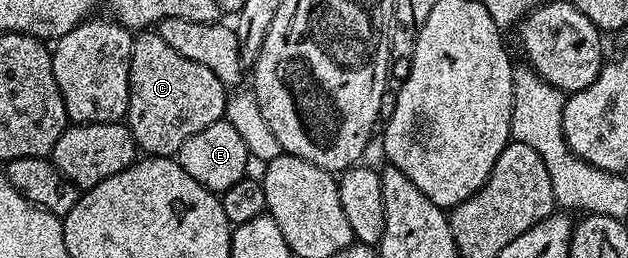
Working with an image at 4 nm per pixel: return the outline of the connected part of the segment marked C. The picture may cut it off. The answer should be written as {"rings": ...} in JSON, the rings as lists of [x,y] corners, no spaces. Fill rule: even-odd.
{"rings":[[[141,32],[133,39],[129,69],[129,113],[127,125],[137,141],[138,151],[155,158],[171,158],[187,136],[203,132],[225,117],[227,88],[203,64],[179,56],[155,32]]]}

